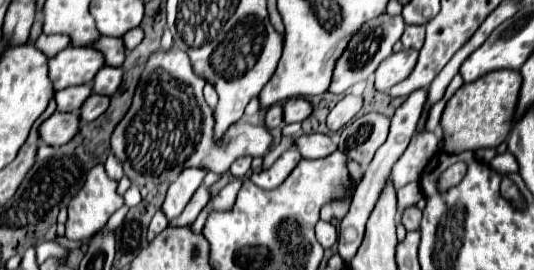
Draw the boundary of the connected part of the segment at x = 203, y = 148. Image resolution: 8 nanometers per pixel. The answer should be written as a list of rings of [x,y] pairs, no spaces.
[[[183,50],[153,52],[139,76],[131,108],[117,124],[111,136],[111,150],[123,164],[125,176],[137,186],[155,186],[167,178],[177,178],[183,168],[203,166],[215,174],[223,174],[241,156],[265,156],[273,144],[273,136],[263,126],[239,120],[227,130],[221,142],[213,140],[213,110],[203,98],[205,80],[191,68]]]

